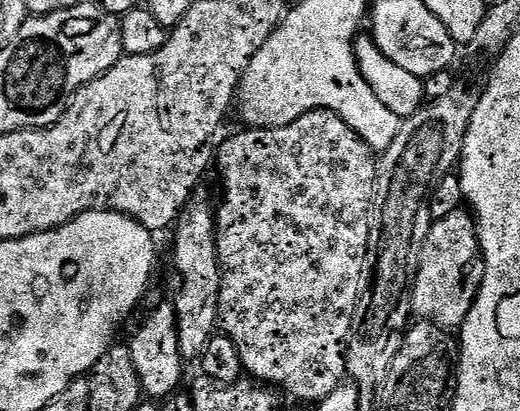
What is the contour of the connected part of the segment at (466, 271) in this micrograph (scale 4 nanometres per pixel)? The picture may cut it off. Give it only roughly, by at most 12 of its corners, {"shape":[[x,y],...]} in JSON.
{"shape":[[466,210],[429,226],[408,304],[458,330],[482,284],[478,229]]}

